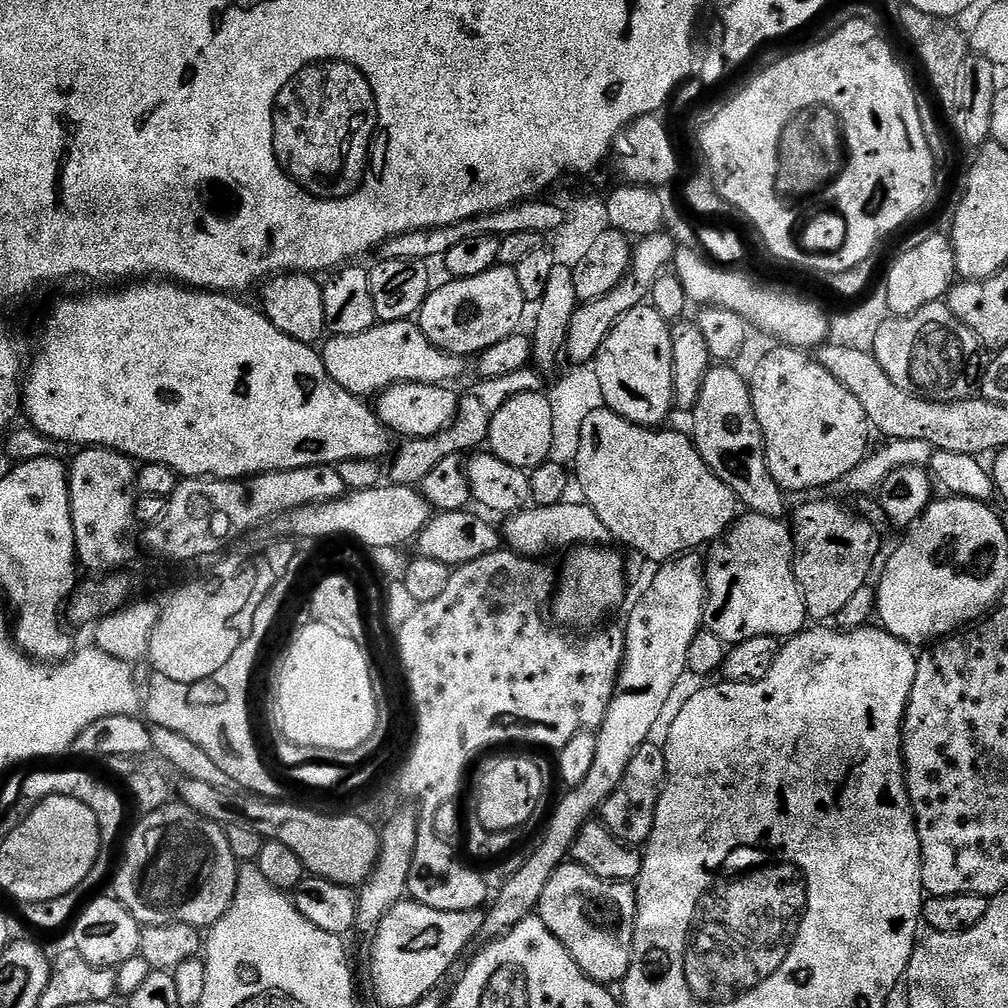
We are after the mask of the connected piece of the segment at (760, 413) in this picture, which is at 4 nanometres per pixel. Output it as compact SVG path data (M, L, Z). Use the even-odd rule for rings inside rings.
M772 346L756 364L750 375L752 405L762 430L764 449L770 474L780 487L792 492L804 492L807 488L824 488L827 484L843 481L854 466L869 455L868 432L870 425L858 398L819 364L807 351L787 346Z

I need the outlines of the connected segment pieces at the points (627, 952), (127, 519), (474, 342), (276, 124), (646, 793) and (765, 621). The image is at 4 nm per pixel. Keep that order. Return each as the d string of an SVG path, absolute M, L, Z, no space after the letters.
M565 862L546 882L538 915L588 979L605 986L623 981L632 961L632 929L636 927L636 889L631 883L603 880L581 864Z
M85 448L73 458L68 468L68 493L70 494L70 518L74 526L74 542L76 554L81 565L89 568L92 574L107 574L120 569L132 560L132 540L128 535L132 532L132 523L136 520L136 474L137 461L131 456L115 452L109 448Z
M497 266L486 270L486 274L461 276L447 282L441 288L433 287L418 313L420 328L434 346L456 356L471 357L502 342L502 338L521 327L526 301L518 287L515 267Z
M316 56L316 60L300 60L300 64L292 68L292 76L288 76L288 80L276 88L276 96L272 96L272 160L276 160L280 176L284 176L296 192L304 192L308 200L316 200L316 204L340 204L340 200L352 200L352 196L360 196L360 192L364 192L364 184L368 184L368 176L372 176L372 164L376 164L380 136L384 136L384 120L380 120L380 96L376 96L376 84L368 80L368 72L364 72L360 64L344 60L344 56Z
M649 742L642 745L638 754L630 758L630 766L626 766L626 778L618 782L618 790L610 794L600 807L599 819L605 828L614 834L622 843L629 846L647 844L654 830L654 814L658 810L658 798L664 789L664 779L668 776L666 770L666 754L659 743Z
M741 515L707 552L704 569L704 579L708 581L708 601L704 603L707 631L718 634L729 646L763 636L791 638L805 631L810 617L804 592L792 568L792 534L783 519Z

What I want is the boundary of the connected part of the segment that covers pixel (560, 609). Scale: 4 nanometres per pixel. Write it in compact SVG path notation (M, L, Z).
M580 546L565 555L569 556L564 560L564 569L559 569L558 587L550 609L557 625L572 630L595 629L603 625L607 621L604 619L623 602L624 595L628 592L624 560L612 551L611 547Z

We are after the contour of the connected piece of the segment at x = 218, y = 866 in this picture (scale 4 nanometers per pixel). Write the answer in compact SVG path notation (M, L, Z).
M172 802L157 812L147 813L143 819L124 848L124 861L116 876L116 899L121 900L132 917L144 926L185 924L201 930L211 929L230 910L240 881L241 865L234 858L234 850L230 850L227 831L180 802Z

